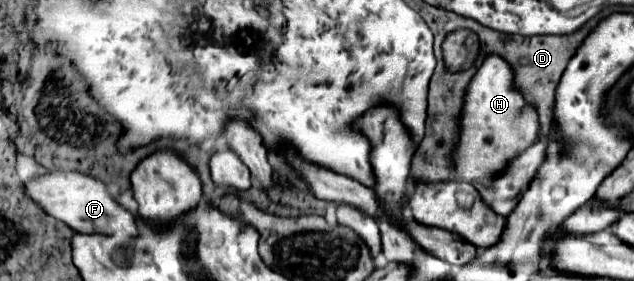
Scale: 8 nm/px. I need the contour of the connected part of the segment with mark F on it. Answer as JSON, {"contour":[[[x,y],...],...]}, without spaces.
{"contour":[[[51,172],[27,182],[25,190],[47,214],[67,222],[79,234],[111,236],[115,232],[123,232],[127,238],[139,236],[139,220],[135,218],[135,214],[121,206],[103,182],[91,176],[79,172]]]}

